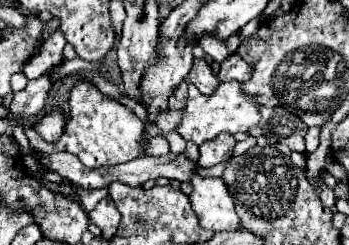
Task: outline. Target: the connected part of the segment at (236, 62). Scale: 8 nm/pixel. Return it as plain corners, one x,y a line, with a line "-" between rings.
232,53
222,65
220,65
220,73
218,73
218,79
220,81
232,81
232,79
238,79
238,81
248,81
248,77
252,75
250,71
250,65
244,63
244,59
238,55
238,53

